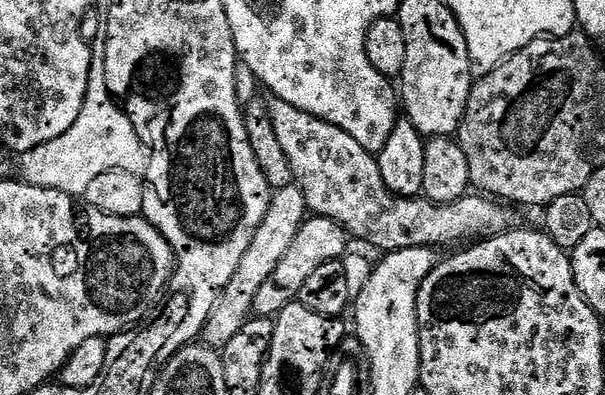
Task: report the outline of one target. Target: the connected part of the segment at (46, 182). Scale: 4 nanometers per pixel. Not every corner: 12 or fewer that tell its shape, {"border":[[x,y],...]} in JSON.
{"border":[[92,52],[78,121],[19,156],[32,187],[83,197],[111,171],[140,175],[146,148]]}

